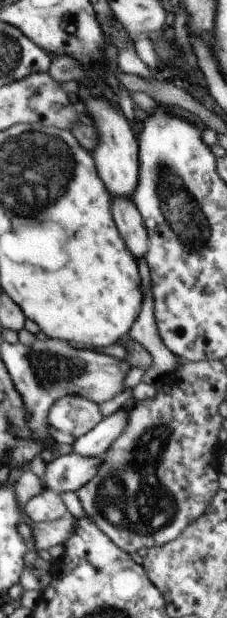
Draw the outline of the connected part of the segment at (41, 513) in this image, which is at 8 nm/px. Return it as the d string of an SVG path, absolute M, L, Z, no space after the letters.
M46 490L31 497L24 506L24 512L34 523L51 522L63 518L68 510L63 499L55 491Z

